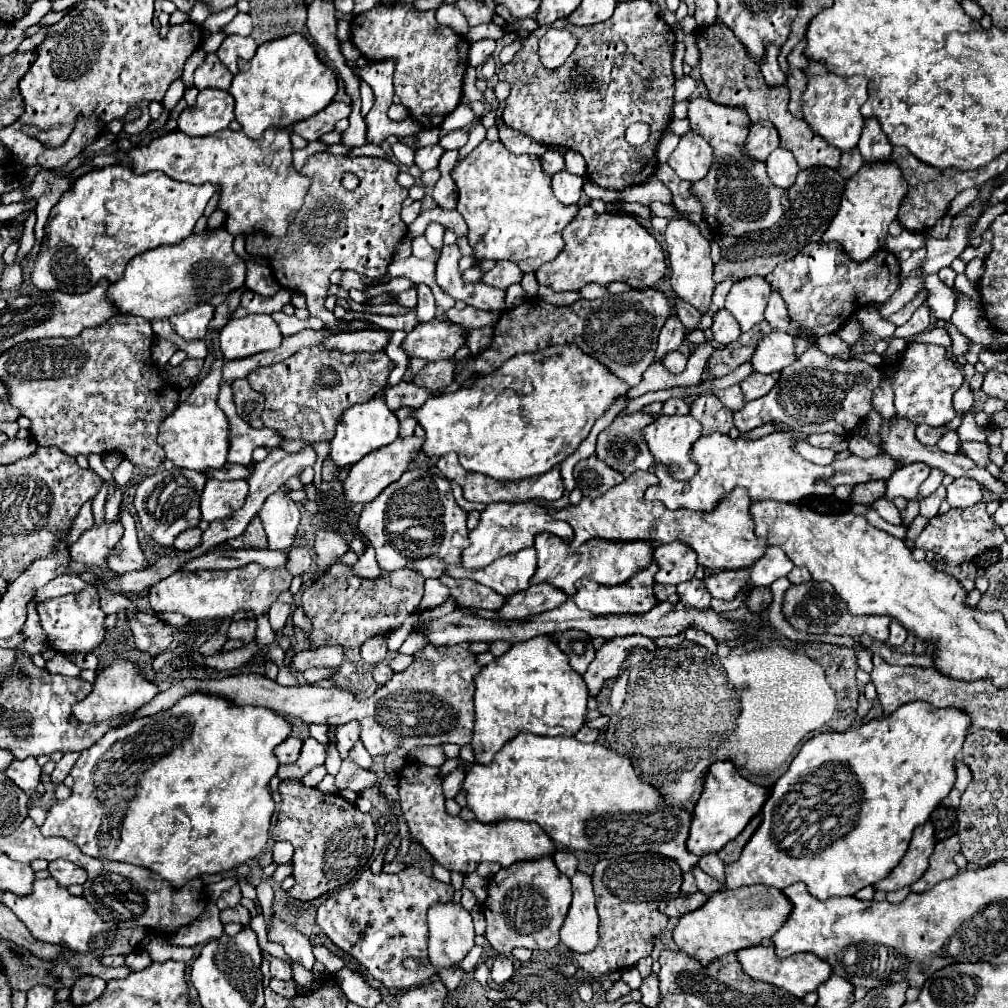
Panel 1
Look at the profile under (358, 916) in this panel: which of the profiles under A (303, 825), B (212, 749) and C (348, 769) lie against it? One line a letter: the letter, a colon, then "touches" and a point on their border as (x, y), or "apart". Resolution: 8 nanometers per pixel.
A: touches (348, 883)
B: apart
C: apart

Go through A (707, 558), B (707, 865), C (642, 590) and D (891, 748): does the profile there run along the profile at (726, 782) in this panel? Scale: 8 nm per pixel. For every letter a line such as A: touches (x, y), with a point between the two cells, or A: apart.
A: apart
B: touches (708, 854)
C: apart
D: touches (764, 801)

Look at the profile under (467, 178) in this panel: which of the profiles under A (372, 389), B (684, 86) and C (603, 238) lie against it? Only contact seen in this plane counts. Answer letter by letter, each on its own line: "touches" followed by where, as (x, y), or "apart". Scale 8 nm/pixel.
A: apart
B: apart
C: touches (562, 240)

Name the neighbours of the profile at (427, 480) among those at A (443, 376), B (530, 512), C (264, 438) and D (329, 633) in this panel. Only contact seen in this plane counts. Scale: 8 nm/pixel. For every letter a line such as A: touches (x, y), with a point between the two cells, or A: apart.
A: apart
B: touches (465, 547)
C: apart
D: touches (408, 568)

